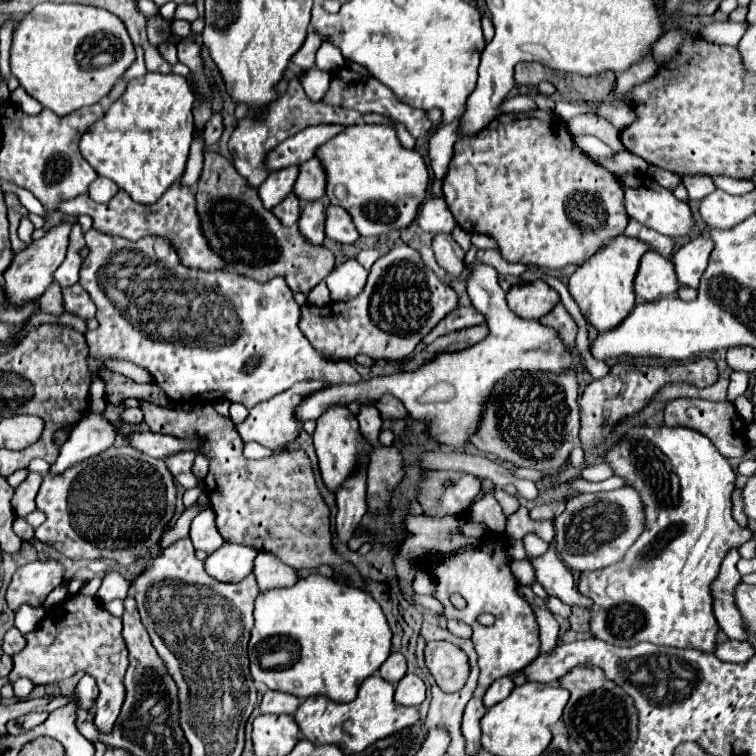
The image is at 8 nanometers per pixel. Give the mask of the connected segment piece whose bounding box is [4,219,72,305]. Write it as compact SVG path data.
M62 219L58 225L50 227L44 237L32 241L24 251L16 253L16 259L12 261L12 267L8 267L4 279L4 291L8 295L8 301L12 305L22 305L26 301L32 301L36 297L40 297L48 287L50 283L54 281L52 279L52 271L56 271L56 267L64 261L64 255L66 255L66 249L68 249L68 243L70 243L70 229L72 229L72 223Z

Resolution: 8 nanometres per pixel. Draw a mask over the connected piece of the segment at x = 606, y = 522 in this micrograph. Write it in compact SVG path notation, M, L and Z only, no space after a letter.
M622 487L608 493L582 493L566 503L566 509L556 517L556 547L558 555L564 563L568 563L576 571L596 571L610 567L624 559L626 551L636 543L636 539L646 529L646 513L640 493L634 487Z

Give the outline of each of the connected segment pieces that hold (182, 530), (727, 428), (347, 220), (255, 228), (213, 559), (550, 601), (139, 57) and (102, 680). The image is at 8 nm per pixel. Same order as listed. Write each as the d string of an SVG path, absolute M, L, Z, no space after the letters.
M195 502L191 508L186 509L182 515L177 520L175 526L168 531L164 532L161 539L162 549L158 555L161 556L163 550L168 547L173 542L185 538L188 536L190 524L195 516L197 516L201 511L210 507L210 504L200 505Z
M676 399L666 405L668 427L688 427L707 436L724 457L742 457L746 453L746 425L732 403L712 403L704 399Z
M326 207L326 237L338 243L354 243L358 239L358 231L352 223L352 217L342 207Z
M204 151L204 169L198 179L198 191L196 191L196 211L200 217L200 227L204 237L208 239L208 245L214 253L218 253L230 271L236 271L238 275L250 277L258 283L264 283L272 277L284 277L288 287L292 291L310 293L332 269L334 269L334 255L322 245L308 243L300 233L298 227L284 227L270 211L266 211L260 203L258 191L248 185L248 181L236 171L232 161L222 157L214 151Z
M224 543L218 551L214 551L206 561L206 573L222 583L236 583L242 581L254 567L258 551L252 551L248 545Z
M549 596L547 599L547 605L548 605L548 609L553 615L558 614L558 612L560 613L565 612L564 614L567 618L571 616L571 613L572 613L571 607L563 603L556 597Z
M136 47L136 61L132 63L132 67L126 71L126 79L134 79L134 77L142 77L146 75L146 65L144 65L144 49Z
M84 593L68 595L62 603L48 609L38 629L24 635L26 647L12 657L14 669L8 677L10 681L26 677L34 685L48 685L72 677L76 671L92 675L100 689L94 725L108 733L112 731L112 723L116 721L124 703L124 671L128 667L128 651L120 631L122 619L104 609L96 597Z

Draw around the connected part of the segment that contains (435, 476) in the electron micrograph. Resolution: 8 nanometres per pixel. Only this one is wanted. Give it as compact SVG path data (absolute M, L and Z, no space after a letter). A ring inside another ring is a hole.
M428 471L420 489L420 505L424 515L454 515L466 513L480 491L480 481L474 475L460 471Z

